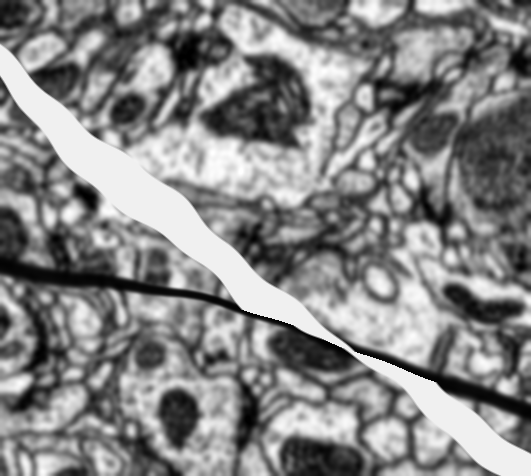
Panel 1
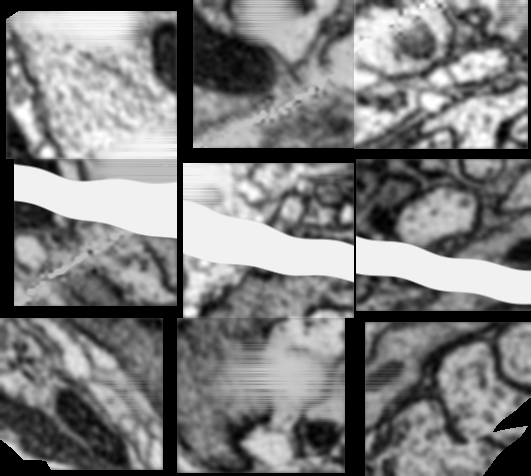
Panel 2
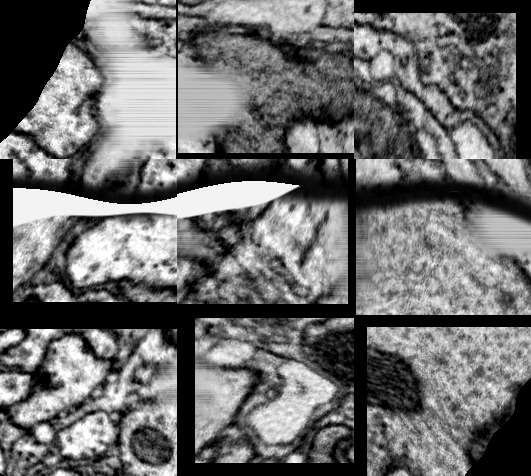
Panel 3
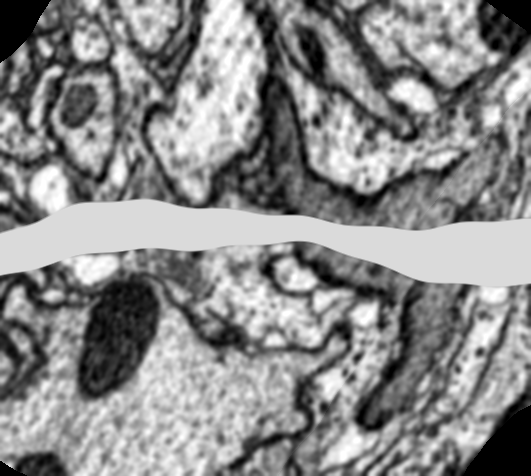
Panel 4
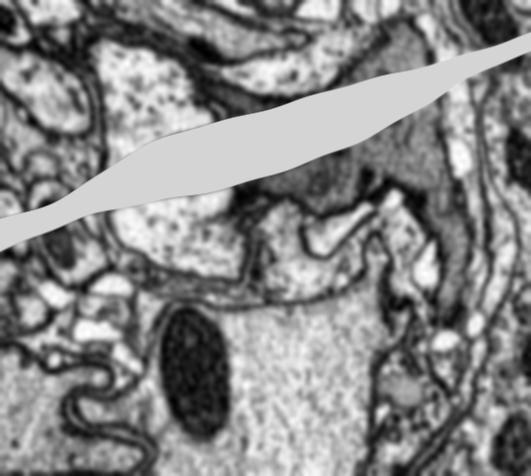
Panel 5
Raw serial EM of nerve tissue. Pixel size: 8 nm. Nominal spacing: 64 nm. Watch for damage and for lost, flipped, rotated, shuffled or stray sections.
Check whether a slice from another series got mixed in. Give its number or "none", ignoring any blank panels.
1

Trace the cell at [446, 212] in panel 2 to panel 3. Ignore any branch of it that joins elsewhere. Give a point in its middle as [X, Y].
[158, 244]

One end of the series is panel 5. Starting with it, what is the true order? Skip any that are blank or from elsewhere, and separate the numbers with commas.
5, 4, 3, 2

